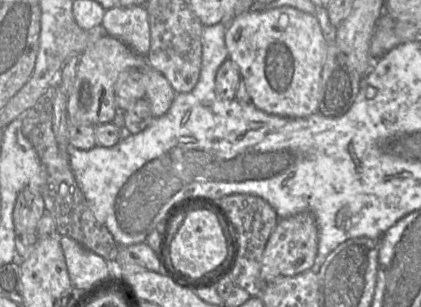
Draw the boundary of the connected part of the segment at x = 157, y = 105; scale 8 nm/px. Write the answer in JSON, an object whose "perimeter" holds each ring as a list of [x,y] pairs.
{"perimeter":[[[150,66],[143,68],[146,75],[146,99],[154,117],[161,117],[170,109],[176,92],[169,81]]]}

